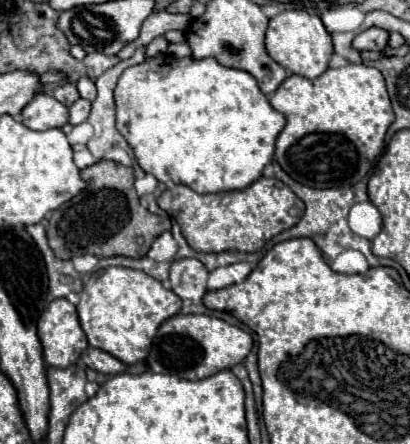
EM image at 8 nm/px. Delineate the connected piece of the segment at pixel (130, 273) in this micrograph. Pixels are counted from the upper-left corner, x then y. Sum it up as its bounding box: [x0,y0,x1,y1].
[78,267,182,365]

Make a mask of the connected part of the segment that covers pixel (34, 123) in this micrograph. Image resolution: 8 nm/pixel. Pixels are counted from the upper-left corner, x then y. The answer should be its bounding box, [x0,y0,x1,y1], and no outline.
[22,93,68,131]

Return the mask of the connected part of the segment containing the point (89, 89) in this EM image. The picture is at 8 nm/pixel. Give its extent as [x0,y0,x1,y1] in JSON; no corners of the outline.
[76,77,96,101]

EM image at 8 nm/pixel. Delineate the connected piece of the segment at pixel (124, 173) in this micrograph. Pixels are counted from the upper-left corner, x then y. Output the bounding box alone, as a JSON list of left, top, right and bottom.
[44,161,162,259]

